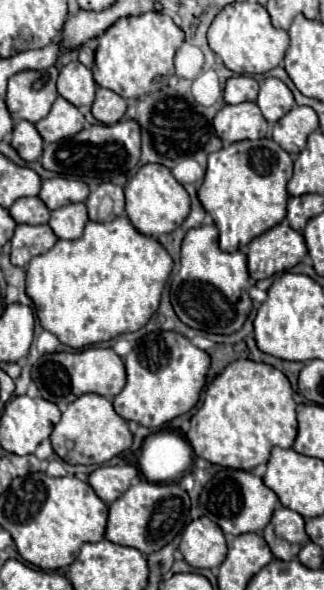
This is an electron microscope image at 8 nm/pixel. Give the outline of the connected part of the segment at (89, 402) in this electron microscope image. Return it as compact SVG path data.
M88 393L68 405L52 431L50 441L56 455L70 465L102 465L132 445L132 433L106 397Z

